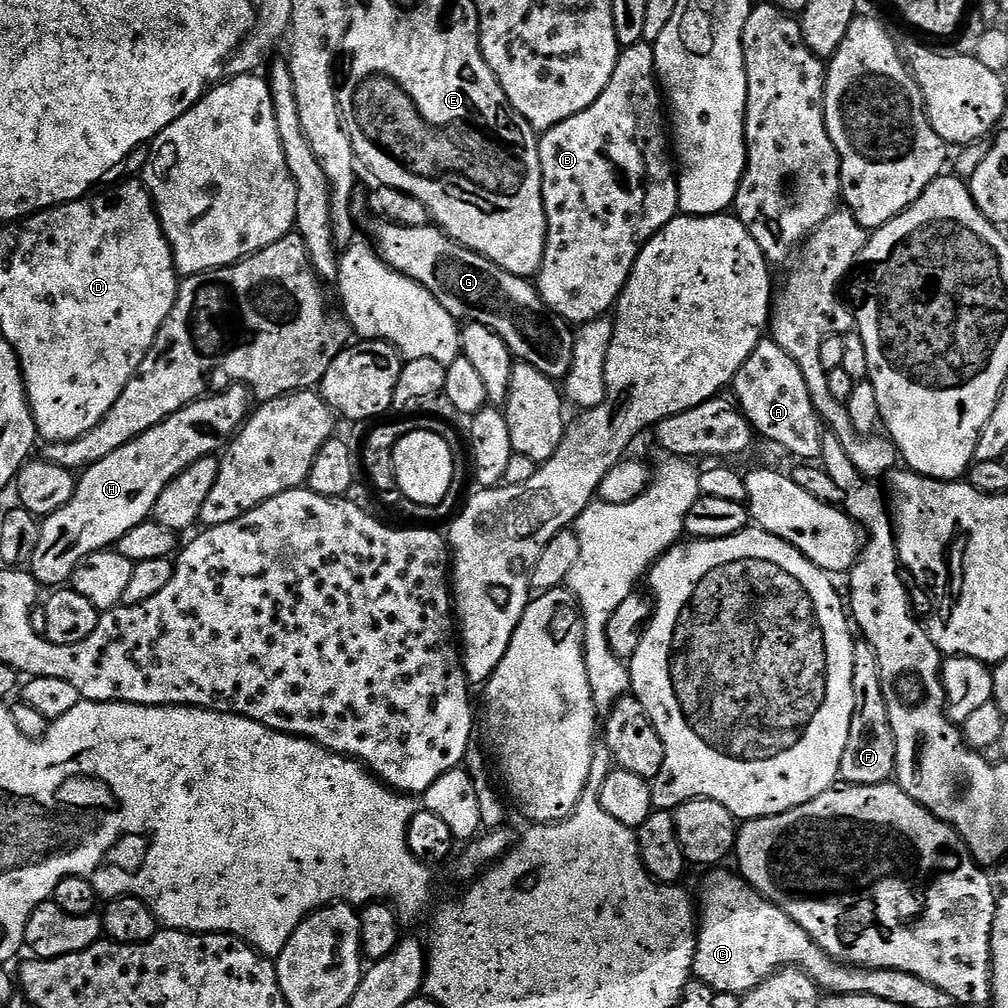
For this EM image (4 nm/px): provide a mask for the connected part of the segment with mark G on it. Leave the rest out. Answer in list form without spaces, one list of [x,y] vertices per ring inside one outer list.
[[[376,222],[372,228],[370,240],[385,264],[398,270],[402,275],[409,276],[426,290],[430,290],[430,294],[434,294],[434,298],[438,298],[438,302],[446,306],[446,310],[456,321],[481,324],[494,330],[494,334],[498,334],[498,338],[506,342],[506,346],[512,351],[517,361],[534,366],[534,370],[542,370],[542,374],[546,374],[552,380],[560,382],[567,376],[574,362],[576,333],[573,325],[560,316],[555,316],[545,306],[531,279],[502,270],[472,248],[462,246],[457,240],[451,240],[442,229],[431,223],[422,226],[406,226],[391,222]]]

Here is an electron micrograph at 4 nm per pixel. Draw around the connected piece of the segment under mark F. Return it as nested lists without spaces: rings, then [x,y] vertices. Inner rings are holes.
[[[863,642],[854,650],[854,714],[850,722],[850,738],[842,750],[839,779],[845,785],[874,786],[887,784],[896,771],[896,743],[882,694],[876,651]]]

